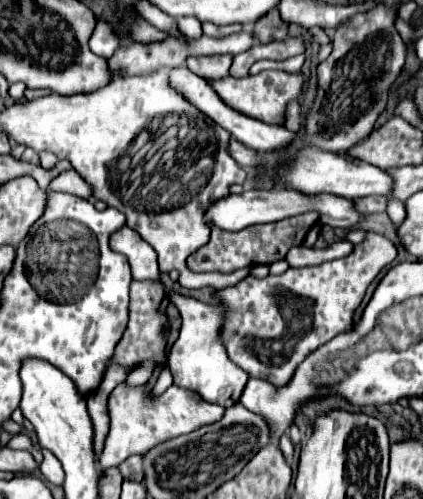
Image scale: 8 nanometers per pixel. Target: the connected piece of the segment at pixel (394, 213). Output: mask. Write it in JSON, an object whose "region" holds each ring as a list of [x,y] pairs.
{"region":[[[390,199],[390,201],[388,201],[388,207],[386,207],[386,213],[388,213],[388,217],[390,217],[396,225],[400,225],[402,219],[406,217],[404,203],[402,203],[402,201],[396,201],[396,199]]]}

